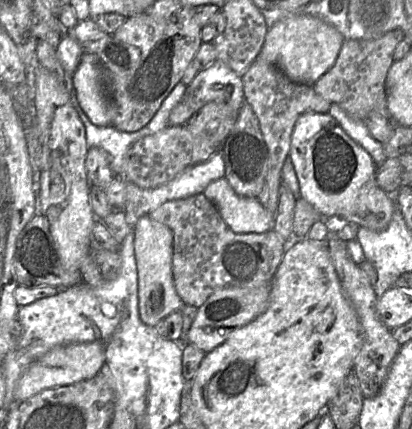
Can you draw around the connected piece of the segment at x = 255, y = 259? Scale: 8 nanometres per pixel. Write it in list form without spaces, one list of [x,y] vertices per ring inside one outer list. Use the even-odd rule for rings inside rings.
[[[204,193],[167,201],[149,215],[171,229],[175,288],[185,304],[197,309],[220,289],[252,290],[271,282],[287,248],[287,243],[274,230],[247,234],[233,232]]]

